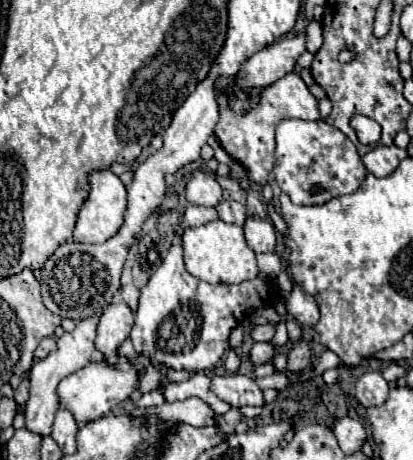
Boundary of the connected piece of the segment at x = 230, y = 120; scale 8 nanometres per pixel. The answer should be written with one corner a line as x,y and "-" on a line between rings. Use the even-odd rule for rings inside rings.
288,72
284,78
274,82
268,90
264,90
258,106
244,114
236,116
228,108
228,96
222,94
218,98
220,102
220,120
216,124
214,134
218,136
222,148
242,166
248,168
248,180
256,184
266,184
268,176
274,166
274,130
282,120
288,118
300,118
300,120
320,120
318,112
318,100
310,94
308,86
302,82
302,78
296,72

